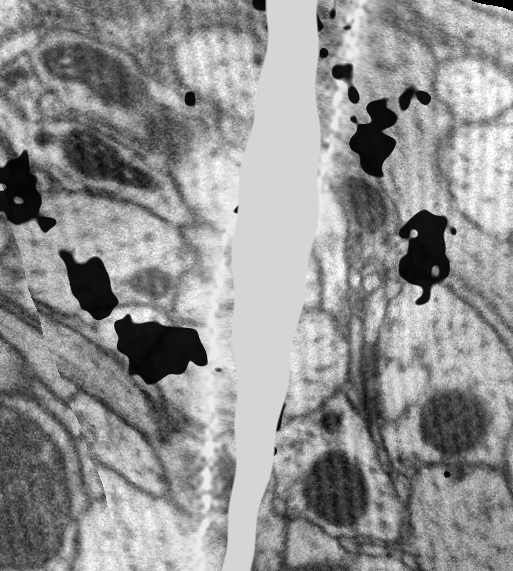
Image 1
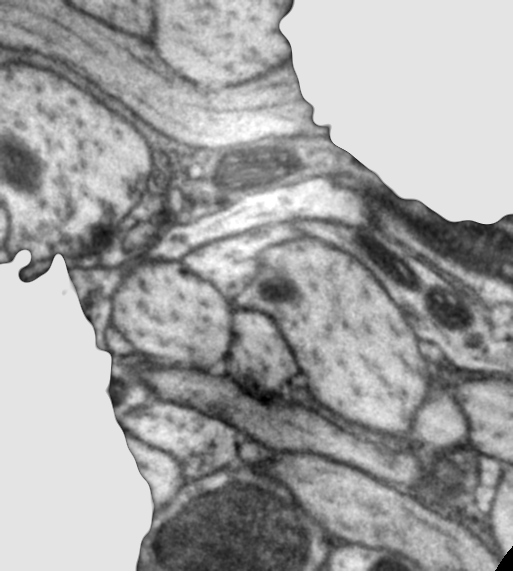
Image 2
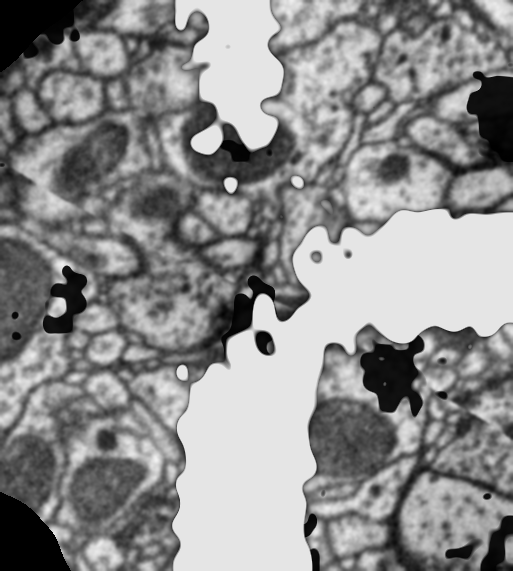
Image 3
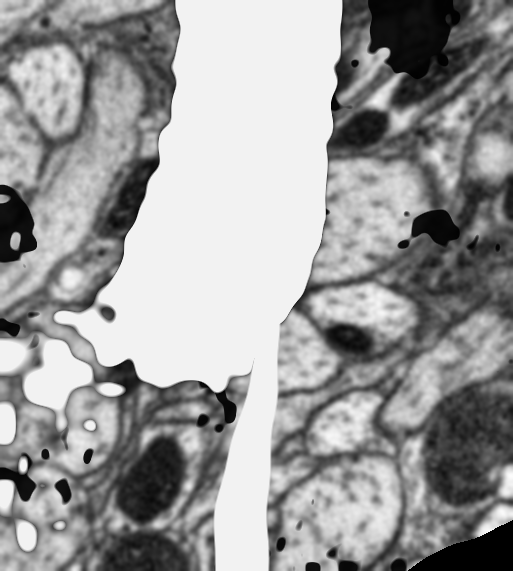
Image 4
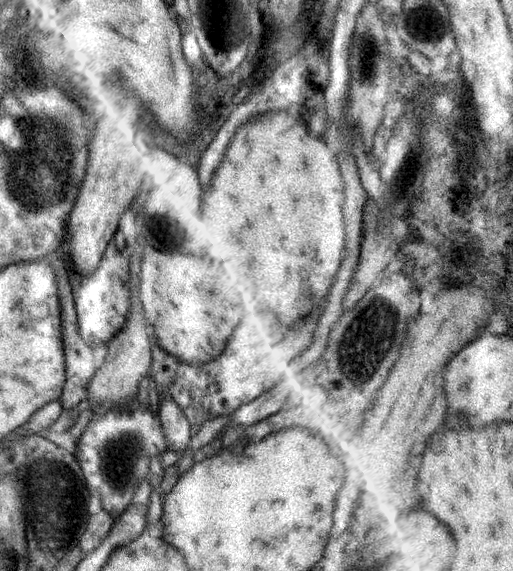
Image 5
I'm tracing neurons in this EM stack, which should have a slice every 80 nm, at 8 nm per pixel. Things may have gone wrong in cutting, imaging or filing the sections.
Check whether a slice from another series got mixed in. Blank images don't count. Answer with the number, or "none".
3

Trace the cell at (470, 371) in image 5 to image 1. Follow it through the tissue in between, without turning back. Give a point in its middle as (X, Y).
(479, 92)

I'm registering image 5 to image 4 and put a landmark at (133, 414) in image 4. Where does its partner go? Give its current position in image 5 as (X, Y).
(192, 451)

